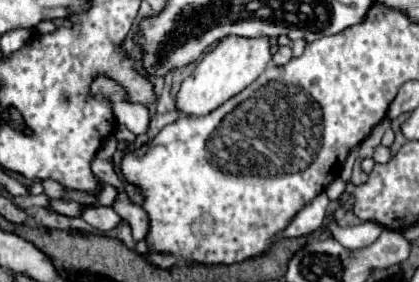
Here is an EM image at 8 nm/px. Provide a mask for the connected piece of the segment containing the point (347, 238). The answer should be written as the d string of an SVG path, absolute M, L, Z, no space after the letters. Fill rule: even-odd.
M332 214L328 216L328 227L333 232L333 238L339 244L343 244L349 252L357 252L371 246L379 238L379 234L385 230L381 224L375 224L375 222L363 222L359 226L341 228L337 226Z

